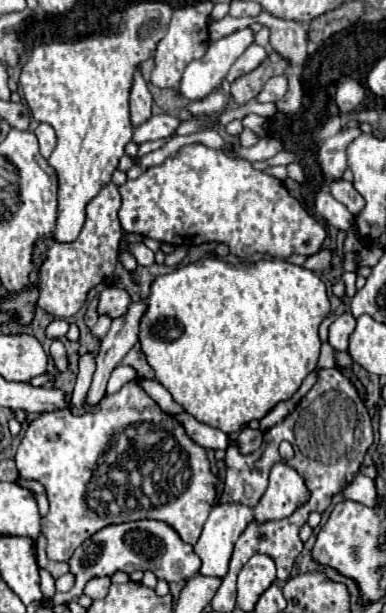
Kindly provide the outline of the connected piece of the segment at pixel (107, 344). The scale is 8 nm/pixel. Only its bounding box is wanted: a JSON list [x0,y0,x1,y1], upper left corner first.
[86,303,146,405]

